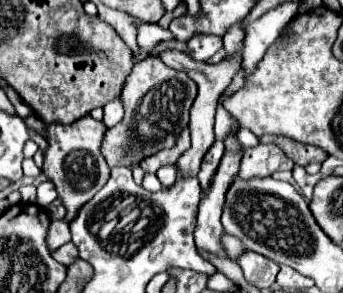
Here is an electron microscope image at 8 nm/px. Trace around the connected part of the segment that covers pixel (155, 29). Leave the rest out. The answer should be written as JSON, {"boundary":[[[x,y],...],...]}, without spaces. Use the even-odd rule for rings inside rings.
{"boundary":[[[149,23],[141,25],[137,30],[139,51],[133,55],[133,61],[139,63],[139,61],[143,61],[143,59],[147,59],[147,57],[155,57],[157,51],[153,51],[153,49],[155,49],[159,43],[165,43],[165,41],[171,41],[171,39],[173,39],[171,31],[163,29],[163,27],[157,25],[157,23],[155,23],[155,25],[149,25]]]}

